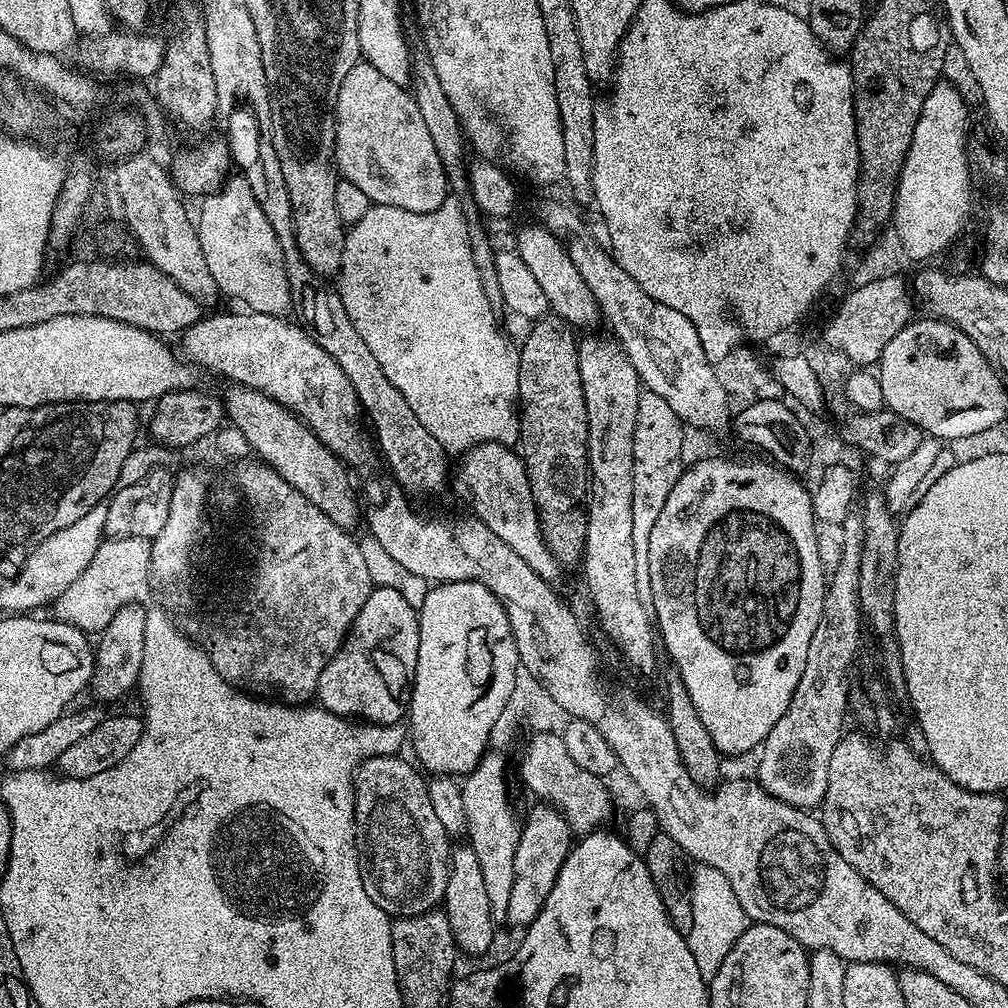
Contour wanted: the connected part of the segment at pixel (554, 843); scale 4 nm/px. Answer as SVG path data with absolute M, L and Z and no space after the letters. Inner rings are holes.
M543 802L535 806L537 808L530 809L528 817L522 820L518 846L514 850L514 890L510 890L509 925L527 926L538 918L550 890L554 890L558 870L562 870L562 862L566 862L574 843L573 830L557 808Z

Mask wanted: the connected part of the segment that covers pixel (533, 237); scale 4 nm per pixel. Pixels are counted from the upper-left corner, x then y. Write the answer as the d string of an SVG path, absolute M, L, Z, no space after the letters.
M536 222L531 223L517 234L514 251L520 255L522 262L526 262L526 267L532 271L535 280L542 285L549 309L563 318L573 329L595 329L592 327L596 322L598 324L602 317L594 294L590 294L590 286L582 282L582 274L578 274L574 262L570 262L570 254L565 250L563 242L549 228Z

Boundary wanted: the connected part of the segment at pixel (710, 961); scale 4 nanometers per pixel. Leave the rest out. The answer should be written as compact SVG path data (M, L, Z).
M696 864L690 872L690 883L694 926L690 926L686 939L690 946L690 954L694 954L694 962L698 965L702 978L711 982L714 974L718 974L718 970L722 967L722 962L726 962L726 954L734 950L734 942L742 938L750 921L746 910L742 910L742 902L738 902L738 897L730 887L730 882L726 882L726 877L718 870L714 870L714 866Z

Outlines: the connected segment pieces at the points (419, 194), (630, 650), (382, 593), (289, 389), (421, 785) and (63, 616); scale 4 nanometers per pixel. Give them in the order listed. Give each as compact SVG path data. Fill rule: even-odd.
M363 62L355 64L350 74L342 78L342 86L338 90L334 159L339 175L354 182L354 186L358 186L372 204L394 206L414 214L430 214L442 207L450 192L438 150L434 150L434 138L430 138L430 130L426 130L416 97L407 87L390 82L390 78L378 74L374 66Z
M588 334L585 340L581 339L579 341L578 347L576 349L576 357L578 358L578 370L580 371L580 377L582 378L582 394L586 398L586 422L588 423L588 475L590 477L590 507L588 508L588 537L584 543L584 559L582 561L582 569L584 568L584 580L588 583L588 592L592 595L592 604L596 607L596 616L600 619L600 624L604 627L604 632L606 635L612 639L613 644L620 650L621 654L624 655L624 660L633 668L636 672L641 672L644 676L652 676L656 672L656 648L658 652L658 636L654 631L654 620L650 615L649 609L645 607L642 602L638 600L638 587L635 582L635 564L634 564L634 543L631 542L631 534L633 533L633 481L634 481L634 430L635 430L635 420L638 418L638 404L639 398L642 393L642 385L640 382L640 375L634 370L634 366L630 362L630 358L626 358L626 354L620 348L620 343L614 338L609 338L607 335L604 336L592 336L596 334Z
M373 587L370 598L366 598L366 603L362 605L362 610L358 610L358 618L354 618L351 628L348 629L348 636L342 642L342 646L338 651L336 651L334 658L330 658L330 662L322 670L322 674L318 678L315 699L318 701L319 707L325 708L328 712L333 712L335 716L355 718L357 721L367 722L369 724L390 724L403 721L410 708L410 701L412 699L412 684L416 681L416 663L418 662L419 641L420 622L418 619L417 609L412 608L410 603L406 602L406 600L402 598L402 595L398 594L397 591Z
M239 311L228 312L225 316L205 315L196 324L184 329L179 337L180 344L184 347L183 359L197 369L213 368L218 375L225 376L228 382L244 384L266 394L299 416L308 425L308 429L349 469L366 467L372 460L372 452L374 456L374 444L369 433L360 429L362 409L350 378L342 374L342 366L338 366L338 362L334 362L334 358L330 358L330 354L326 354L326 350L322 350L322 346L312 340L299 323L287 324L284 316Z
M399 755L378 756L378 764L384 762L384 774L382 778L378 776L376 782L384 782L386 794L354 794L362 886L366 886L370 902L374 902L374 906L378 906L392 918L417 916L439 909L446 894L450 863L450 837L434 814L425 777L415 767L412 769L406 761L400 759Z
M105 539L97 548L97 553L90 559L90 564L86 566L85 572L65 590L65 592L55 600L55 619L73 624L78 630L86 634L98 634L122 610L127 604L139 604L148 606L152 596L154 600L154 589L148 578L148 567L150 566L151 543L147 540L113 540Z

